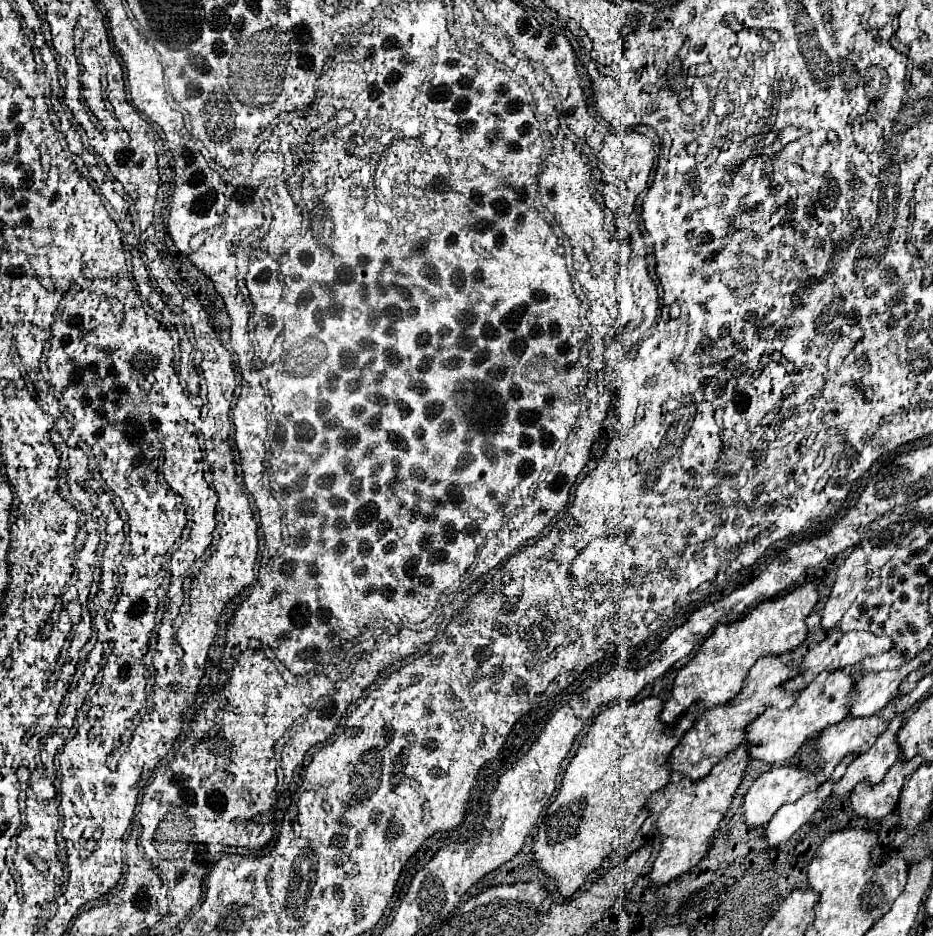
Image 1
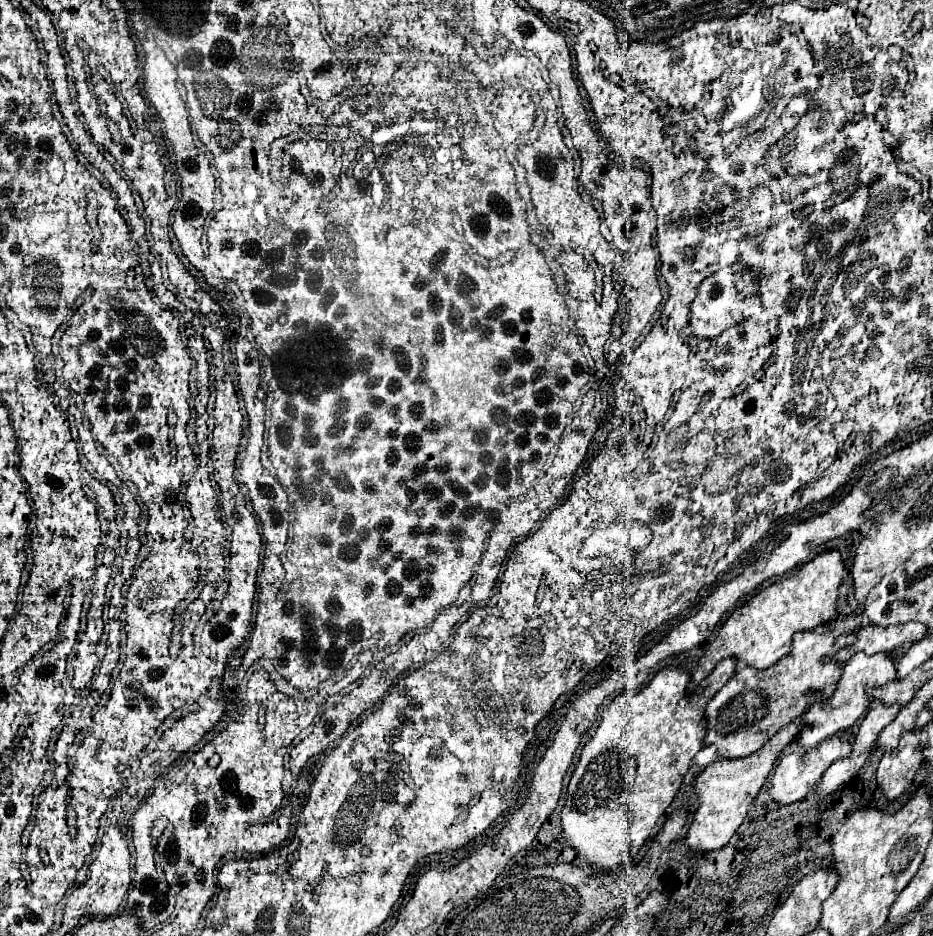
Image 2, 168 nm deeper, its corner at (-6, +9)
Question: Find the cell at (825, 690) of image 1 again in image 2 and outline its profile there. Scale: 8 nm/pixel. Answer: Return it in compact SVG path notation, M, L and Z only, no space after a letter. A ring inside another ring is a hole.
M856 652L844 664L844 672L842 672L842 678L836 684L834 696L828 702L820 702L820 704L810 706L810 710L800 718L800 720L806 722L806 728L798 734L794 744L800 744L804 748L812 748L812 746L820 744L822 740L854 726L856 720L860 720L868 710L866 690L868 688L880 688L888 680L894 680L894 678L896 678L896 664L894 664L894 656L890 652L876 652L872 656L868 656L864 652Z

